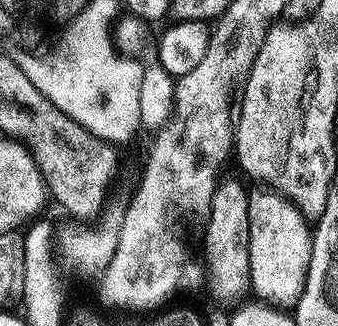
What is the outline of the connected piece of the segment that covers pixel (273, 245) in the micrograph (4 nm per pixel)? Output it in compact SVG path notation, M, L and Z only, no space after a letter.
M273 190L261 191L249 193L250 286L259 301L279 310L290 310L297 305L306 288L314 245L312 228L286 197Z

